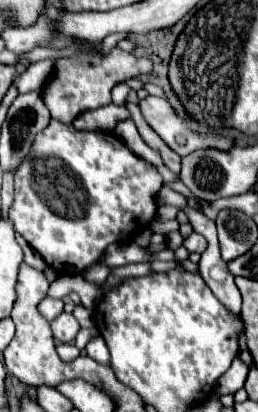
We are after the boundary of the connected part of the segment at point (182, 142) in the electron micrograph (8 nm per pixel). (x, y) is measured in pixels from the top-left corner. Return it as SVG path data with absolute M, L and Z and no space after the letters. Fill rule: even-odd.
M147 95L139 101L139 109L145 117L145 121L153 127L157 135L181 157L193 153L195 149L203 147L215 147L215 149L231 149L233 143L225 137L201 137L187 127L187 119L175 115L173 107L161 99Z

